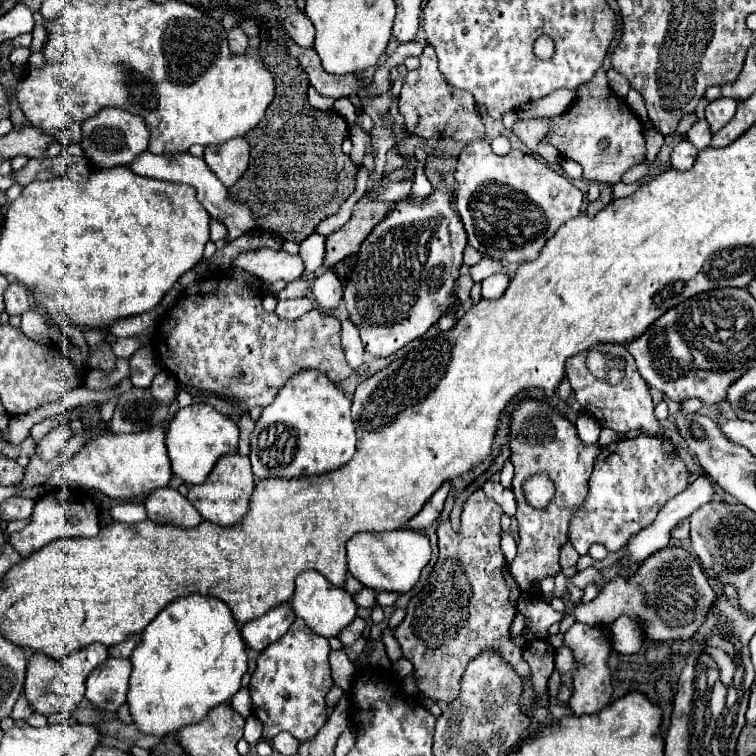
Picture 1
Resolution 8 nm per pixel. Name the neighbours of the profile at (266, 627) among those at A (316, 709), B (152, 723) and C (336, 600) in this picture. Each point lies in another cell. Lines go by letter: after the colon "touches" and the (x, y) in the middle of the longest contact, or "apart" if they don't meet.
A: touches (280, 637)
B: touches (242, 638)
C: touches (292, 609)

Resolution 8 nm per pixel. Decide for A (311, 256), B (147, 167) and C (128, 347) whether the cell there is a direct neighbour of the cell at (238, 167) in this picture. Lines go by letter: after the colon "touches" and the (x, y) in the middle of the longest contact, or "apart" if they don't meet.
A: apart
B: touches (214, 173)
C: apart

